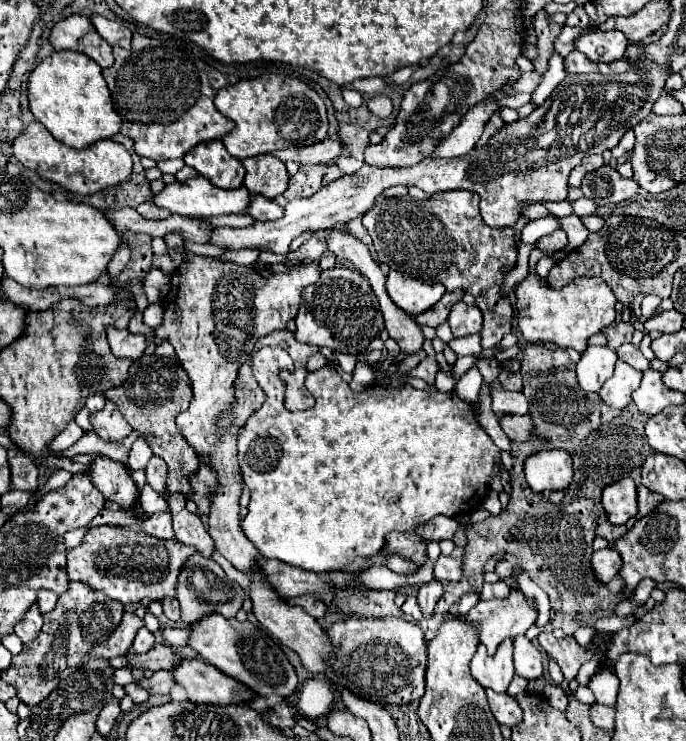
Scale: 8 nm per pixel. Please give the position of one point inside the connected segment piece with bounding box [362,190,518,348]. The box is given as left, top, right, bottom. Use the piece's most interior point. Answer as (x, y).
(442, 239)

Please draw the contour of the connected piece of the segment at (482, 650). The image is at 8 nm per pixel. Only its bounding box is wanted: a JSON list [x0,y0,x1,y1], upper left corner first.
[470,638,514,692]

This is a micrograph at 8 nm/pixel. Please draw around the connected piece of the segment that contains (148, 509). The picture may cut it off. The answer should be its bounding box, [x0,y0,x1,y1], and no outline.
[140,483,170,515]

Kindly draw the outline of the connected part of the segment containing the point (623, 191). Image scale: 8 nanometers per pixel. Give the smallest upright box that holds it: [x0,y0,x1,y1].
[580,164,640,206]

